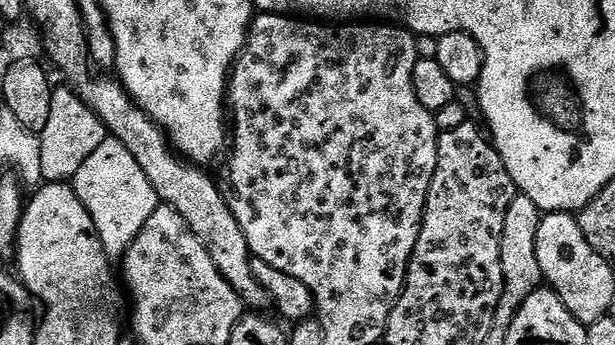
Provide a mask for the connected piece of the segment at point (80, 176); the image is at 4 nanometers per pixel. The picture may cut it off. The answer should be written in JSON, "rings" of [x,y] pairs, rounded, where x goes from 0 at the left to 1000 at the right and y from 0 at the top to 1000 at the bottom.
{"rings":[[[172,397],[167,420],[161,420],[161,432],[154,432],[141,467],[135,467],[115,539],[146,617],[167,722],[184,757],[202,742],[203,725],[216,707],[220,687],[226,687],[233,652],[239,652],[246,617],[252,617],[259,594],[252,548],[246,548],[246,525],[239,525],[239,501],[226,490],[207,420],[182,397]]]}

